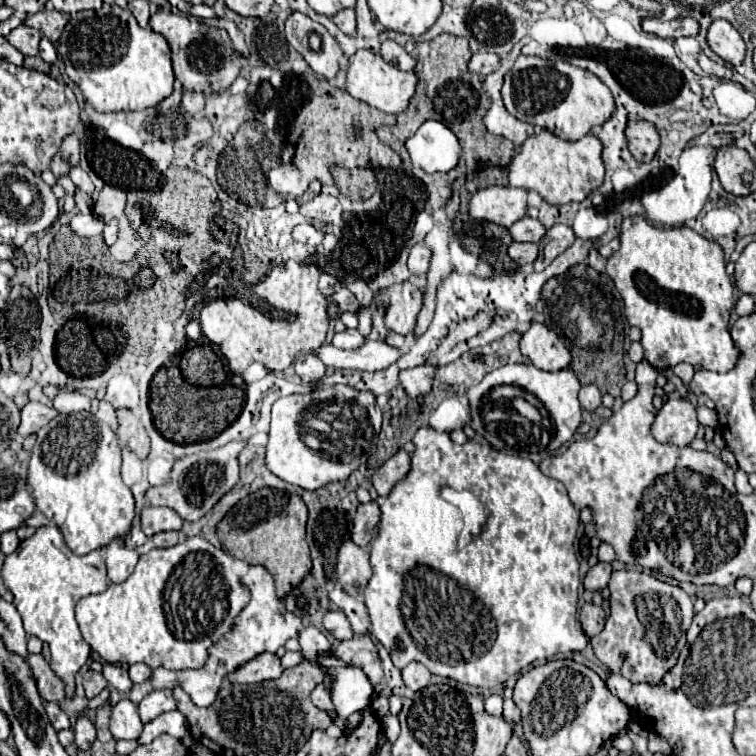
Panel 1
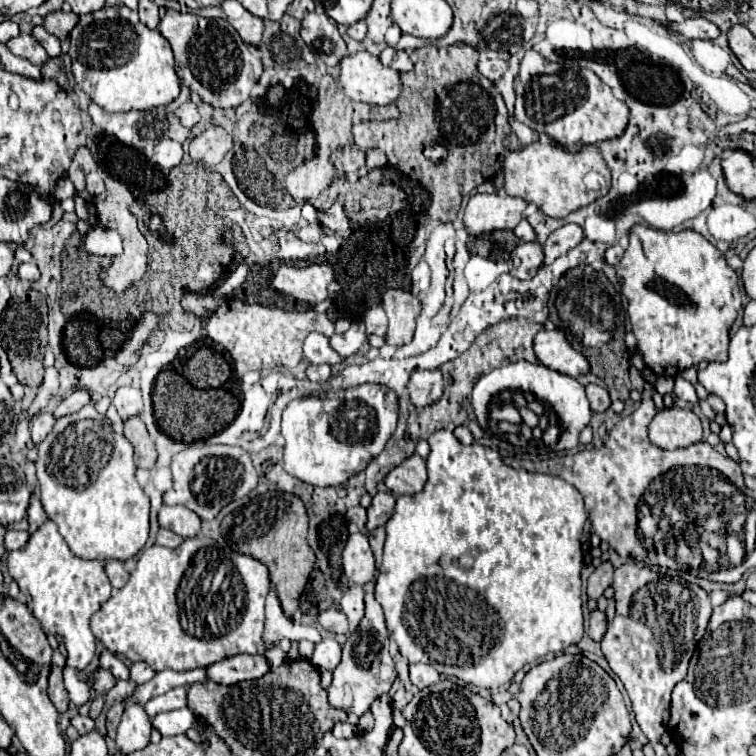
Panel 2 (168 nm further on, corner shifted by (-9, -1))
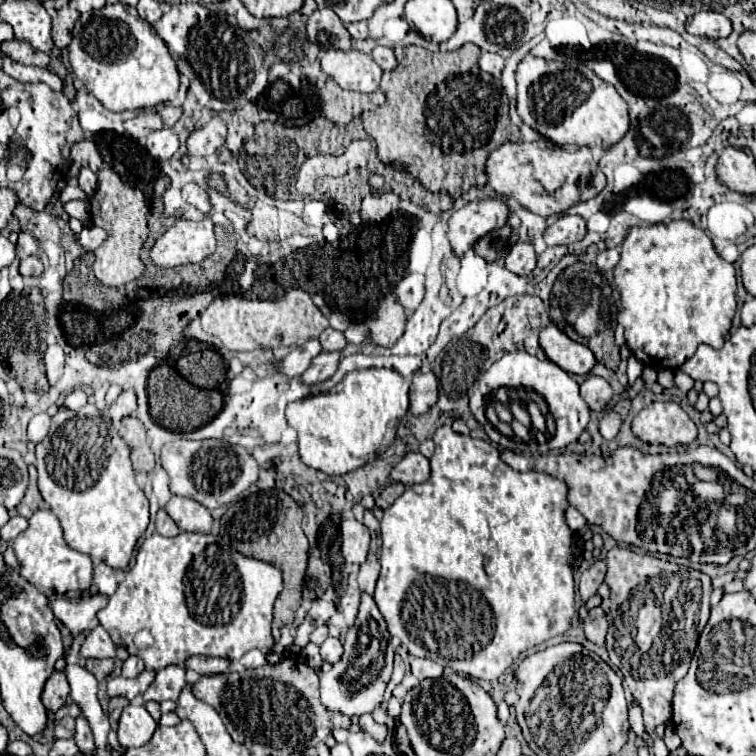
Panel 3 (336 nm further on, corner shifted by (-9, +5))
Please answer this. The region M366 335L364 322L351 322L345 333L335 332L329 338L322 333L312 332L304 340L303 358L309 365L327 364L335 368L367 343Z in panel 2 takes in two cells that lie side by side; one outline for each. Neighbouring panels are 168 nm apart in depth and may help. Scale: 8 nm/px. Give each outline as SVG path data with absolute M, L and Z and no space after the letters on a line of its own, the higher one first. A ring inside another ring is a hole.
M351 322L350 328L345 333L333 333L329 337L330 347L340 357L347 358L354 355L367 343L367 329L364 322Z
M317 332L310 333L304 340L303 358L309 365L327 364L334 368L344 360L331 349L329 338Z

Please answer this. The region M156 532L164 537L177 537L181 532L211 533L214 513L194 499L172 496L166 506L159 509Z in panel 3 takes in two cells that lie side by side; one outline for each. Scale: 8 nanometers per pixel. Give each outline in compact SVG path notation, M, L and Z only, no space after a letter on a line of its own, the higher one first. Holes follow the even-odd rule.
M172 496L164 511L178 525L180 532L211 533L215 515L194 499Z
M164 508L159 509L155 519L156 519L155 529L156 532L158 532L158 534L168 538L177 537L179 536L179 534L181 534L178 525L176 525L176 523L174 523L174 520L171 519L171 517L166 514Z

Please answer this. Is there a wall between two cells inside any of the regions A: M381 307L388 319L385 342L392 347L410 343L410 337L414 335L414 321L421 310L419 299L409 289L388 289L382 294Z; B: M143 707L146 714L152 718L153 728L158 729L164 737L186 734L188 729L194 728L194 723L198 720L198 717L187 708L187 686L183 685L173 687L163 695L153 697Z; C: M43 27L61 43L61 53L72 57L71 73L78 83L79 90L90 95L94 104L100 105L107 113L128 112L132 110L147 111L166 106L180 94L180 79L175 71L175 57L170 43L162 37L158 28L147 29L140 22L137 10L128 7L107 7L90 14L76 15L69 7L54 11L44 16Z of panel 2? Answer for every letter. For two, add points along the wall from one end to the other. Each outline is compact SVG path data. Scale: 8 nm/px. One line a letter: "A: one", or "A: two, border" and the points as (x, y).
A: one
B: two, border (186, 707), (183, 706), (161, 713), (158, 712), (152, 718)
C: two, border (79, 16), (77, 22), (69, 31), (67, 52)

